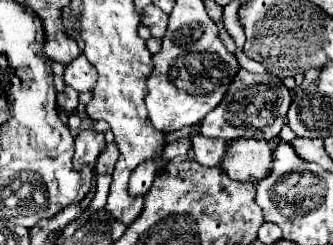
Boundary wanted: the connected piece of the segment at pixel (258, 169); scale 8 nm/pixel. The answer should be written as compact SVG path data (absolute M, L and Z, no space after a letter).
M233 139L221 159L221 169L237 181L259 181L269 173L273 149L261 139Z

